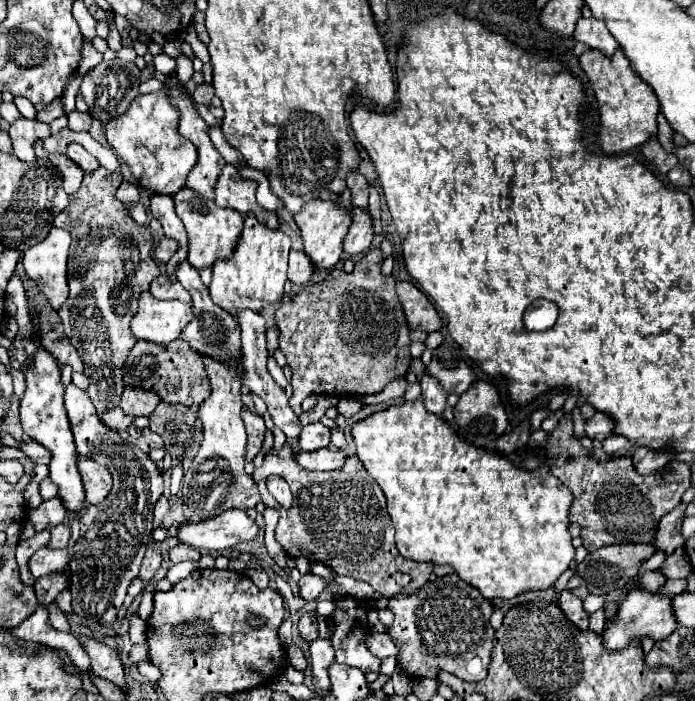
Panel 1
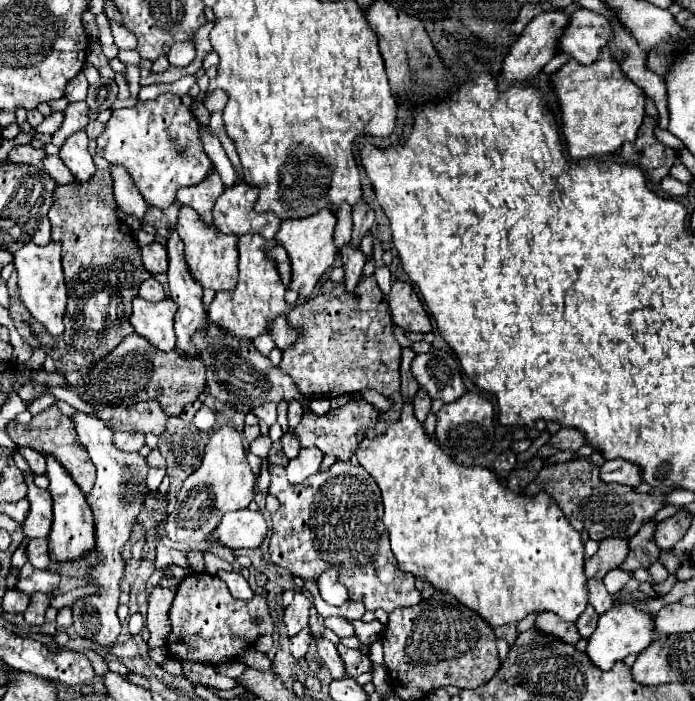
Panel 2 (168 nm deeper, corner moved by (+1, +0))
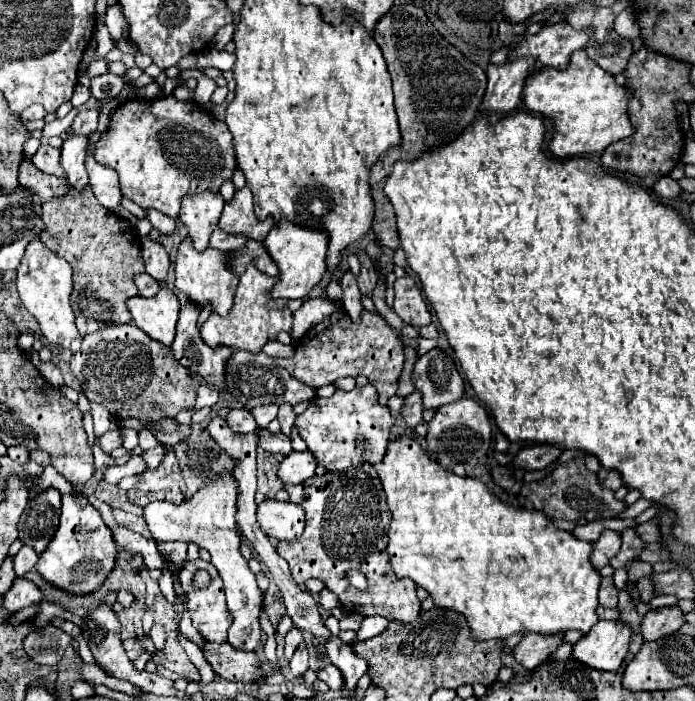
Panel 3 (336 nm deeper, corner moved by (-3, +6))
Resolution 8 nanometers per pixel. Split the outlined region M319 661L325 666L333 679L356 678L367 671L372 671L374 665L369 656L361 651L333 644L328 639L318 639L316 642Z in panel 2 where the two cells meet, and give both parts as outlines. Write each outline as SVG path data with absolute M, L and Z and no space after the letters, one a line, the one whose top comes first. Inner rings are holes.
M318 639L316 642L319 661L322 666L325 666L333 679L348 679L350 674L346 671L345 663L342 655L339 655L336 644L333 644L328 639Z
M336 644L339 655L342 655L346 671L349 672L350 678L356 678L367 671L372 671L374 665L369 656L361 651L345 647L345 645Z

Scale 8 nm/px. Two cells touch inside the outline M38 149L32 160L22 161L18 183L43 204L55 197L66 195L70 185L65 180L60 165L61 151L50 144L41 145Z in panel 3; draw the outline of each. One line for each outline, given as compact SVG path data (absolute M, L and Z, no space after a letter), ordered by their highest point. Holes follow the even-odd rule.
M50 144L41 145L38 149L32 158L35 168L46 173L46 176L64 178L63 168L60 165L61 151L53 148Z
M25 159L19 169L18 183L32 196L36 196L41 204L66 195L70 188L65 178L46 176L46 173L35 168L32 160Z

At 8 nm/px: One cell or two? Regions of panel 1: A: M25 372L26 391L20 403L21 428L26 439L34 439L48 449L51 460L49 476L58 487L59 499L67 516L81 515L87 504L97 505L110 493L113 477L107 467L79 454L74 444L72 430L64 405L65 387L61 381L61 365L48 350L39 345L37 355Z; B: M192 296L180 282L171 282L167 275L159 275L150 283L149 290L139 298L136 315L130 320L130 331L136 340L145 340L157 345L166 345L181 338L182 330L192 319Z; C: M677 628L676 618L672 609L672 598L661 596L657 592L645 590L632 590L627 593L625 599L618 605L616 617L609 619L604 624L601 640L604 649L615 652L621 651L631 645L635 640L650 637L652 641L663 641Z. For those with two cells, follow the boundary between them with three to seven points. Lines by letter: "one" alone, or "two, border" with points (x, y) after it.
A: two, border (78, 453), (76, 455), (77, 472), (81, 478), (84, 498), (87, 503)
B: two, border (149, 290), (157, 298), (177, 299), (190, 304)
C: one

